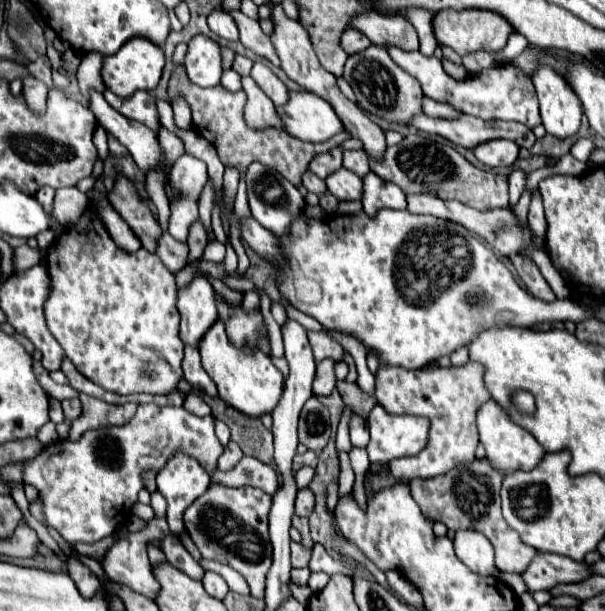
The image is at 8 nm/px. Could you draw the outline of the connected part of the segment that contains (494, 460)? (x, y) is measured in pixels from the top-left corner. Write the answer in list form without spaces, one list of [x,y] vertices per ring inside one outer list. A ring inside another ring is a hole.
[[[492,399],[480,407],[476,423],[478,423],[478,433],[480,433],[480,443],[486,449],[486,457],[490,461],[490,465],[494,465],[504,475],[512,473],[514,469],[530,471],[546,455],[544,447],[534,437],[530,437],[530,433],[526,433],[526,429],[520,429],[518,425],[514,425],[508,419],[508,415],[502,411],[502,407],[498,407],[498,403],[494,403]]]

